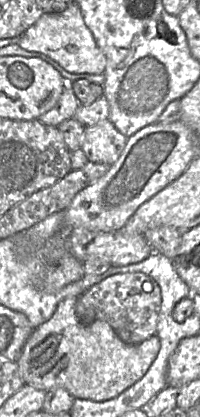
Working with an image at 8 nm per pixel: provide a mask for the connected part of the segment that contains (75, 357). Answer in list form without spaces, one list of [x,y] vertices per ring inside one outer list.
[[[67,297],[59,302],[53,316],[33,330],[16,362],[24,383],[36,389],[64,388],[73,398],[107,401],[120,395],[147,373],[160,351],[161,341],[156,334],[140,344],[131,345],[122,341],[105,321],[82,323],[75,312],[77,299]]]

